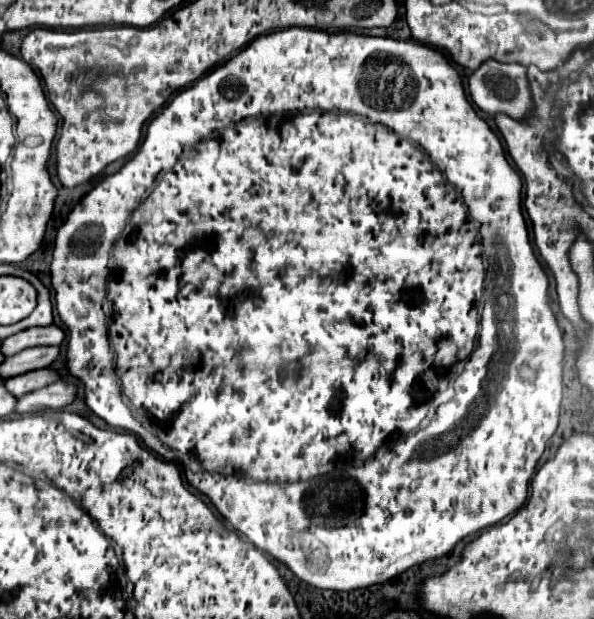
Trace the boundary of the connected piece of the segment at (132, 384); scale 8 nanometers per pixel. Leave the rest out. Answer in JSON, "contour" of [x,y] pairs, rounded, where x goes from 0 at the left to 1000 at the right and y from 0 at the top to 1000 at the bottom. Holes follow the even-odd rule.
{"contour":[[[515,45],[468,48],[468,52],[448,55],[441,61],[431,61],[407,84],[401,84],[397,90],[367,103],[354,120],[347,120],[343,126],[337,126],[323,139],[303,145],[290,158],[290,165],[253,197],[253,204],[246,210],[246,223],[242,223],[239,236],[232,239],[232,246],[195,281],[178,284],[158,307],[152,307],[128,330],[128,336],[118,342],[114,355],[101,365],[101,372],[94,378],[98,394],[91,401],[91,420],[84,430],[84,443],[88,443],[88,462],[94,468],[94,498],[98,498],[101,517],[108,520],[108,527],[114,533],[111,578],[114,578],[118,604],[138,614],[138,620],[145,627],[145,653],[162,672],[178,679],[189,691],[205,691],[205,695],[229,701],[232,708],[242,711],[246,724],[253,724],[256,730],[263,730],[276,743],[303,746],[310,756],[313,775],[323,788],[347,798],[370,832],[384,840],[404,863],[411,863],[441,892],[478,908],[505,937],[519,940],[529,950],[582,953],[582,956],[616,950],[626,943],[643,943],[643,940],[684,924],[694,914],[704,914],[717,905],[751,898],[778,869],[785,869],[785,866],[791,866],[791,863],[798,863],[818,850],[832,850],[842,840],[848,840],[852,834],[865,830],[882,814],[882,808],[889,801],[889,782],[892,782],[892,772],[902,759],[902,750],[906,750],[906,743],[919,724],[919,714],[933,704],[933,698],[939,691],[943,646],[946,646],[949,553],[946,553],[946,533],[943,533],[943,527],[939,527],[939,520],[926,501],[926,491],[923,491],[923,449],[919,449],[909,423],[902,420],[899,404],[896,404],[892,388],[889,388],[889,372],[886,372],[886,359],[882,359],[879,333],[875,333],[875,310],[879,310],[879,291],[865,278],[865,271],[855,265],[838,220],[825,210],[818,194],[805,191],[801,178],[795,174],[795,168],[788,165],[788,158],[781,152],[774,120],[758,107],[758,100],[751,97],[751,90],[741,81],[724,78],[724,74],[707,71],[707,68],[673,68],[673,65],[660,65],[660,61],[630,61],[630,58],[606,58],[606,55],[552,55],[542,48],[515,48]],[[175,481],[189,494],[189,504],[182,504],[182,507],[175,507],[175,501],[172,501]],[[724,501],[744,501],[744,523],[741,527],[731,527],[731,530],[724,527]],[[768,585],[778,585],[774,604],[759,606],[758,596],[751,604],[753,616],[744,617],[747,625],[759,625],[759,630],[731,627],[737,625],[737,607],[731,598],[734,595],[758,595]]]}

